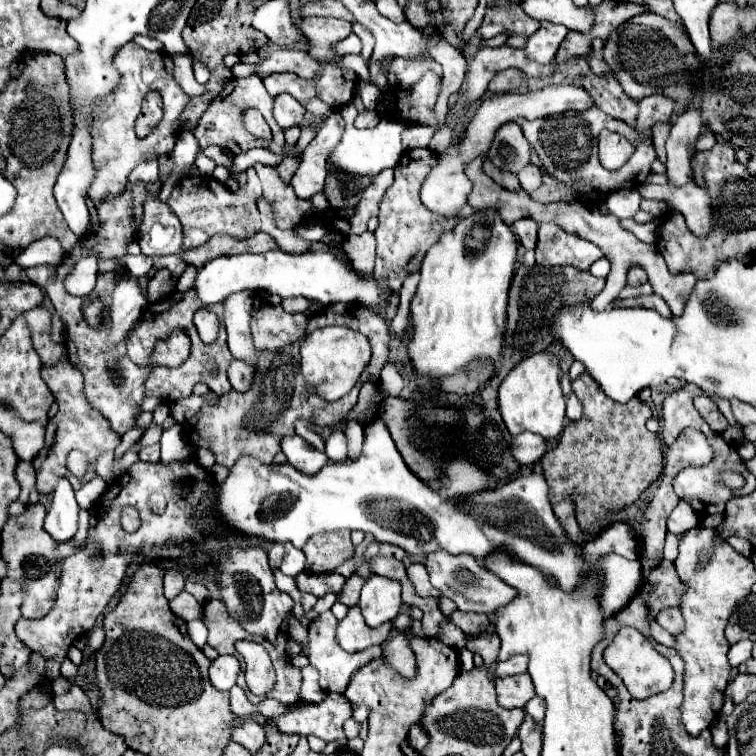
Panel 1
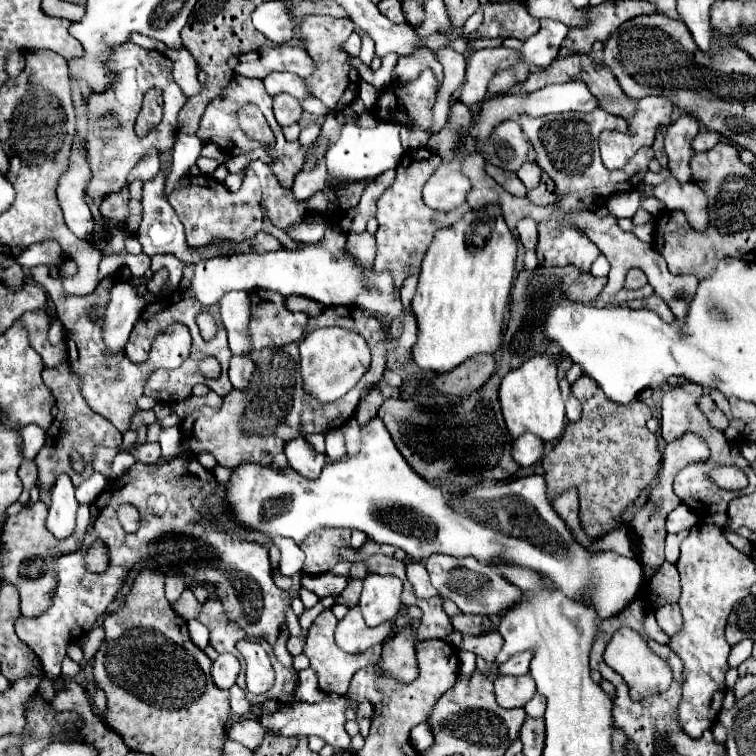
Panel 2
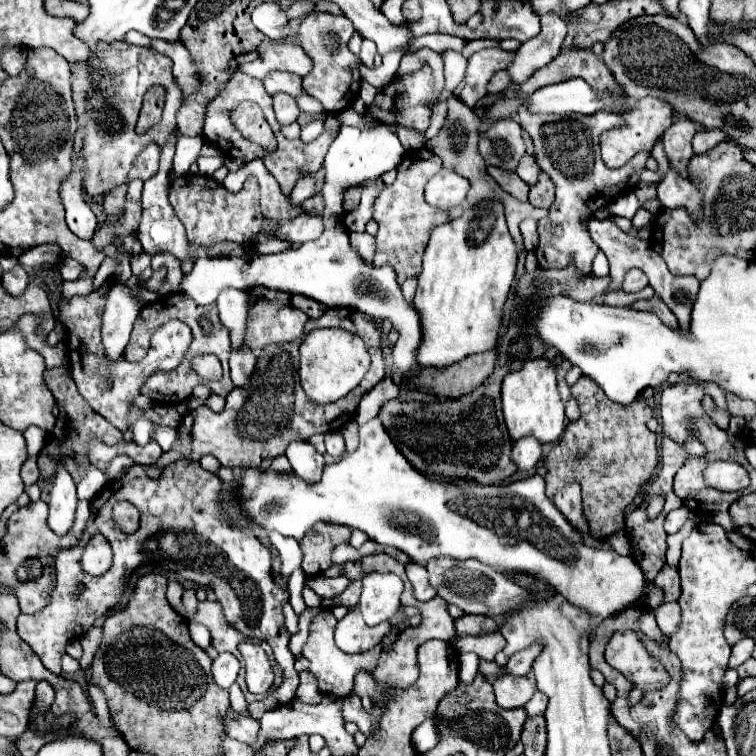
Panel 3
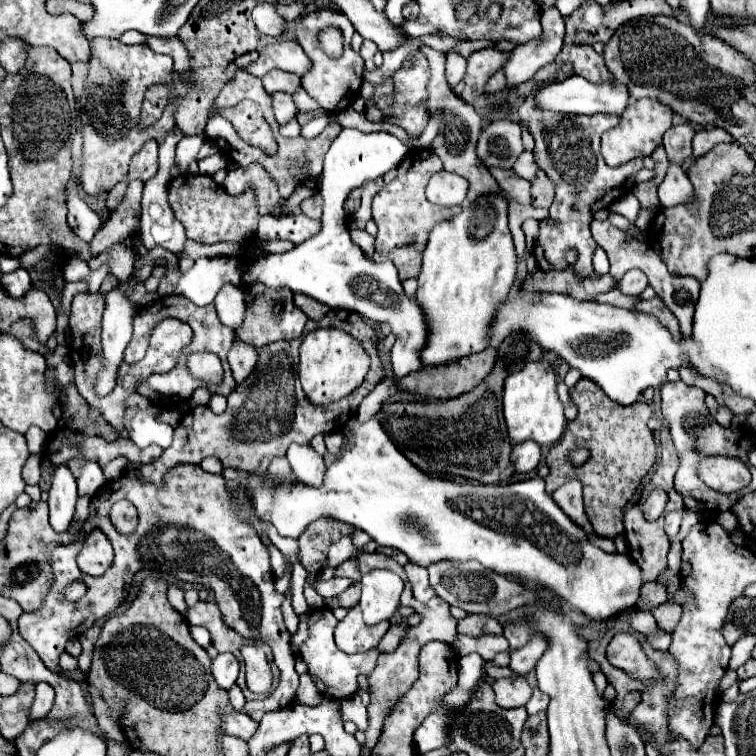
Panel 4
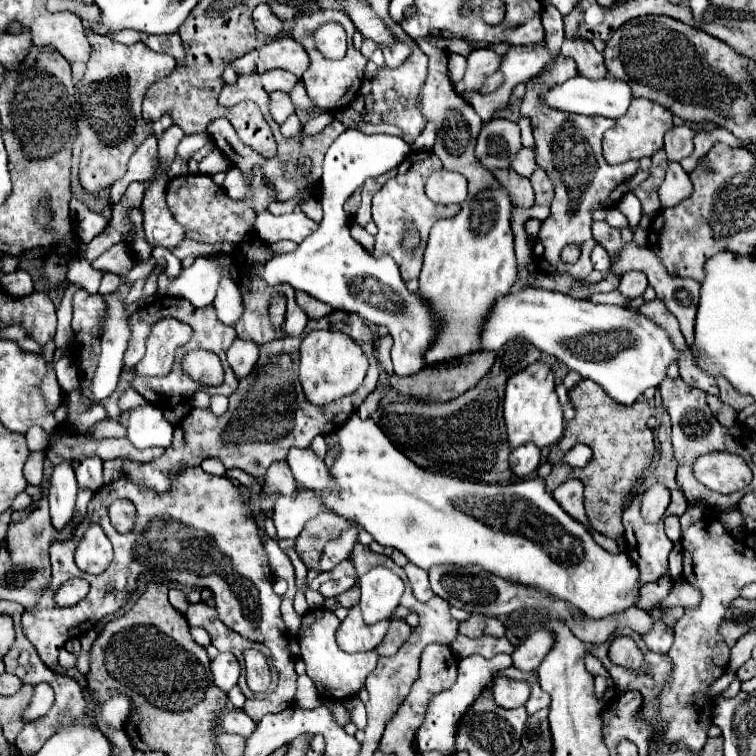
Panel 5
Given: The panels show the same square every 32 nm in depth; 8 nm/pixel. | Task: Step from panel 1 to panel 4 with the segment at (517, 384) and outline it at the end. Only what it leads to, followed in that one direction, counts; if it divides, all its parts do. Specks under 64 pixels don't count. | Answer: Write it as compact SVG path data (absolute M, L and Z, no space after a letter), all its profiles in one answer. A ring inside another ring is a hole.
M538 360L526 364L520 372L514 372L504 380L504 420L508 426L508 436L512 444L522 440L536 440L540 446L554 444L560 440L566 426L564 406L558 400L556 376L548 362Z

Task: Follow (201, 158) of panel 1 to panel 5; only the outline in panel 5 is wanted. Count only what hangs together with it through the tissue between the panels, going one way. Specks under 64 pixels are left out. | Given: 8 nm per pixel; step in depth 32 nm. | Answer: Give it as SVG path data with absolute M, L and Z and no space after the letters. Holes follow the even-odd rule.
M216 148L212 154L208 154L202 162L200 162L200 174L208 174L208 176L212 176L212 174L216 174L216 172L226 172L228 170L228 158Z

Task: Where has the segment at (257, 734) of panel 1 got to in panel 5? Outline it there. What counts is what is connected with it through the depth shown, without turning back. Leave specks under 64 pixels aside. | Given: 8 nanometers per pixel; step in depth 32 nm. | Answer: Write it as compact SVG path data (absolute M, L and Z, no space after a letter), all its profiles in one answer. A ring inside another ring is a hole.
M234 708L234 710L222 714L222 728L226 732L232 732L232 734L248 738L256 730L256 722L252 722L252 718L246 712Z

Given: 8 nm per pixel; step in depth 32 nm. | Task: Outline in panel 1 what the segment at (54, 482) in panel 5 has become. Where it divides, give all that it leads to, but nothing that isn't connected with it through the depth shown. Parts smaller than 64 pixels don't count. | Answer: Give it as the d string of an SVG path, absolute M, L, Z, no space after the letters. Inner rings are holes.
M60 480L58 488L52 494L52 506L46 514L44 528L56 542L68 542L78 528L78 504L74 498L74 490L68 480Z

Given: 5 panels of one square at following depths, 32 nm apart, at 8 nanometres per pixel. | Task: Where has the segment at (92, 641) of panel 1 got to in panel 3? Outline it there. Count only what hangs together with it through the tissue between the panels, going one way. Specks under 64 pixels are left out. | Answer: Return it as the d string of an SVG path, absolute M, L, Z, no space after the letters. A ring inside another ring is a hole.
M94 626L92 630L88 630L88 632L80 638L80 644L82 644L82 648L84 648L84 656L82 656L82 660L80 660L82 670L92 664L92 658L94 658L94 654L96 654L98 646L100 646L100 640L102 640L102 628L98 628L98 626Z

